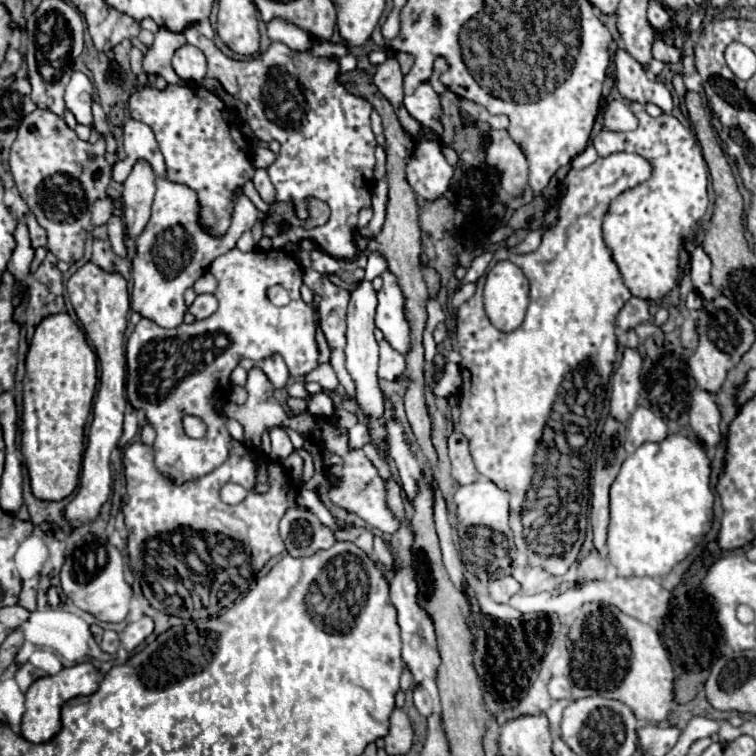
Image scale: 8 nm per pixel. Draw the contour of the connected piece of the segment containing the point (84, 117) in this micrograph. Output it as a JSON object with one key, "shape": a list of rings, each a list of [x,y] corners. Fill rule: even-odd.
{"shape":[[[73,73],[67,91],[65,91],[65,103],[67,109],[75,115],[77,123],[91,127],[93,115],[91,115],[91,103],[93,103],[93,83],[85,73]]]}

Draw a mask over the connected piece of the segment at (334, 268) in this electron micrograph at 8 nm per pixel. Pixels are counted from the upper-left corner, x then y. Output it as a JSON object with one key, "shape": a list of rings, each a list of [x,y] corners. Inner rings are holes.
{"shape":[[[321,249],[311,251],[311,267],[319,273],[337,273],[343,267],[341,259],[333,259],[329,253]]]}

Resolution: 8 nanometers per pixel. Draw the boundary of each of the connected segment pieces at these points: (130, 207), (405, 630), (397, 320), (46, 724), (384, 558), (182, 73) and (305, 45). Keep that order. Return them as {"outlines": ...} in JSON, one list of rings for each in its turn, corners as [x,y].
{"outlines":[[[[139,159],[133,165],[133,171],[125,179],[123,187],[123,215],[127,233],[129,237],[137,237],[149,221],[155,195],[155,173],[145,159]]],[[[401,525],[397,533],[393,533],[393,553],[397,553],[397,571],[391,579],[391,599],[397,609],[397,623],[401,629],[401,641],[403,641],[403,663],[411,669],[415,683],[423,683],[425,677],[435,679],[437,675],[437,665],[439,665],[439,651],[435,645],[435,633],[433,633],[433,621],[427,617],[427,613],[419,607],[417,603],[417,581],[411,565],[407,563],[409,559],[409,547],[413,543],[413,533],[407,525]]],[[[391,271],[383,275],[383,287],[379,291],[379,305],[375,325],[382,331],[385,340],[400,354],[406,355],[411,347],[409,325],[405,318],[405,297]]],[[[77,663],[73,667],[61,669],[57,675],[39,677],[25,693],[25,713],[21,723],[21,735],[31,743],[45,743],[51,737],[55,737],[55,733],[61,729],[61,721],[59,721],[61,705],[71,697],[91,695],[99,687],[101,679],[103,679],[103,673],[97,671],[91,663]]],[[[378,536],[374,537],[372,559],[384,567],[385,571],[395,570],[395,557],[387,544]]],[[[183,45],[173,55],[173,69],[185,83],[201,83],[207,73],[207,59],[197,47]]],[[[271,19],[267,23],[267,33],[271,41],[281,41],[293,51],[307,51],[311,49],[311,35],[307,31],[301,31],[295,23],[289,23],[285,19]]]]}

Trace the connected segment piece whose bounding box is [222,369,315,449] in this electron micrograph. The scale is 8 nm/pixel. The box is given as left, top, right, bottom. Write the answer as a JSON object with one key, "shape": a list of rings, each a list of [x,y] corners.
{"shape":[[[251,369],[251,371],[249,371],[249,379],[247,379],[245,389],[249,391],[249,399],[241,406],[227,402],[225,407],[223,407],[222,413],[225,413],[225,415],[231,417],[231,419],[237,419],[237,421],[243,425],[243,429],[245,429],[245,441],[247,441],[249,447],[257,449],[257,447],[261,445],[261,435],[263,435],[265,431],[275,429],[275,427],[293,429],[293,431],[299,433],[301,437],[305,437],[305,439],[309,437],[309,431],[313,429],[315,417],[313,417],[309,411],[299,413],[299,415],[287,415],[287,411],[283,409],[283,405],[281,405],[277,399],[273,399],[271,383],[269,383],[269,379],[265,377],[265,373],[263,373],[261,369]]]}

